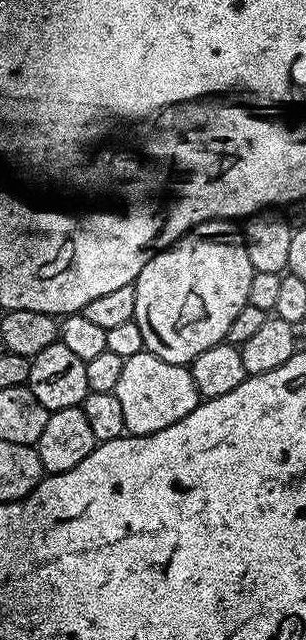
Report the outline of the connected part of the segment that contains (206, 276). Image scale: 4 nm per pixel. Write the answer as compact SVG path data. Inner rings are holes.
M210 219L191 228L171 247L159 251L141 269L135 278L137 309L135 323L141 329L141 337L146 350L152 351L161 361L190 365L205 349L224 342L229 333L229 325L249 301L249 285L256 271L249 265L249 253L243 248L243 236L234 222L226 219Z

